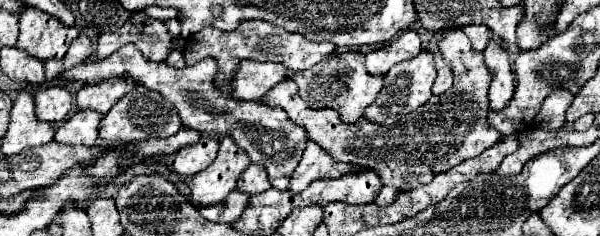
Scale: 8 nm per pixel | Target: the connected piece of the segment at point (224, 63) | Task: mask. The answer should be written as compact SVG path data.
M247 20L247 22L239 24L239 28L235 28L233 32L221 32L217 28L203 28L191 40L187 40L187 48L185 48L183 56L185 56L187 66L193 66L193 64L201 62L203 58L215 58L217 60L215 86L223 86L231 80L233 70L241 60L279 62L289 70L307 70L307 68L315 66L319 60L323 60L325 56L333 54L335 50L337 50L337 46L333 42L311 42L303 34L295 34L295 32L291 34L283 28L279 28L279 32L277 32L277 26L271 22Z

